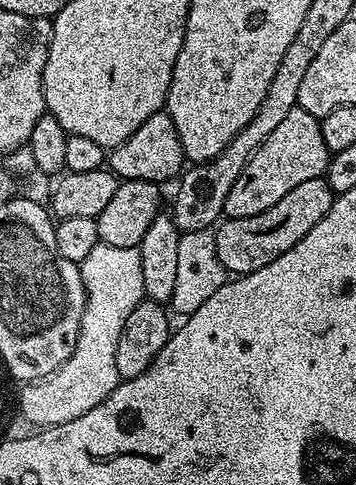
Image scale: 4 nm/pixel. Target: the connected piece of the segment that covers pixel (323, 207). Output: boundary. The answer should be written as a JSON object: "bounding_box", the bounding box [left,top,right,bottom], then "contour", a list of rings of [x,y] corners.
{"bounding_box":[213,177,334,276],"contour":[[[319,177],[291,188],[283,200],[275,200],[275,204],[271,204],[267,212],[259,212],[259,216],[225,218],[216,227],[213,236],[219,264],[223,264],[226,272],[233,276],[250,274],[271,264],[271,260],[287,252],[287,248],[295,248],[295,244],[299,244],[299,240],[303,240],[303,236],[307,236],[307,232],[311,232],[323,216],[327,216],[334,197],[328,182]]]}

